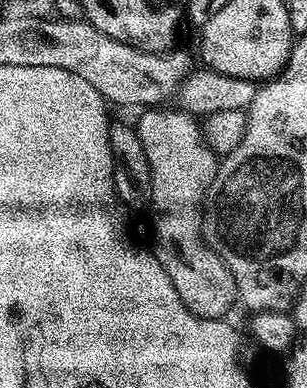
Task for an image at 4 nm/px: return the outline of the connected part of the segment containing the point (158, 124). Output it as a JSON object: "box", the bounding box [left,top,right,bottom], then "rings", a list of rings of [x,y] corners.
{"box":[134,108,237,318],"rings":[[[147,108],[142,111],[139,122],[134,123],[137,136],[141,140],[141,148],[145,148],[145,156],[151,169],[151,192],[149,201],[155,209],[155,246],[153,253],[161,268],[165,268],[165,276],[173,280],[173,288],[177,288],[177,296],[193,312],[202,318],[228,317],[231,305],[236,305],[237,291],[235,281],[227,265],[213,252],[213,248],[203,238],[203,199],[213,184],[217,169],[217,155],[207,144],[200,123],[192,115],[182,109],[163,110],[167,108]]]}

